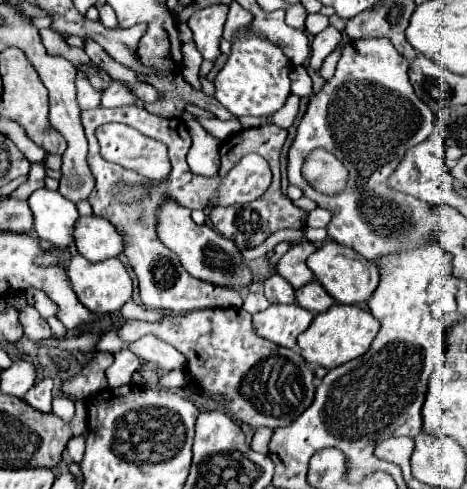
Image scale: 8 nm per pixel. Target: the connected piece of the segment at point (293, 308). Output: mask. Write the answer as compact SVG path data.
M274 304L252 316L254 332L278 346L296 348L298 334L310 326L314 314L298 304Z

